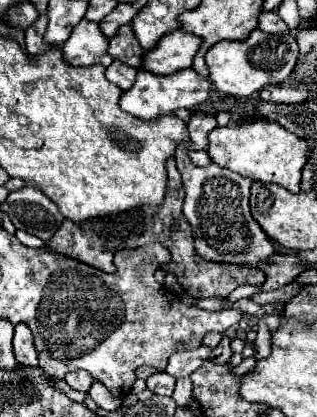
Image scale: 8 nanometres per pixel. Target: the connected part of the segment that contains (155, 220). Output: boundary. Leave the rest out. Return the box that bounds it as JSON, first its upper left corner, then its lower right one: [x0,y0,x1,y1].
[47,158,265,300]

